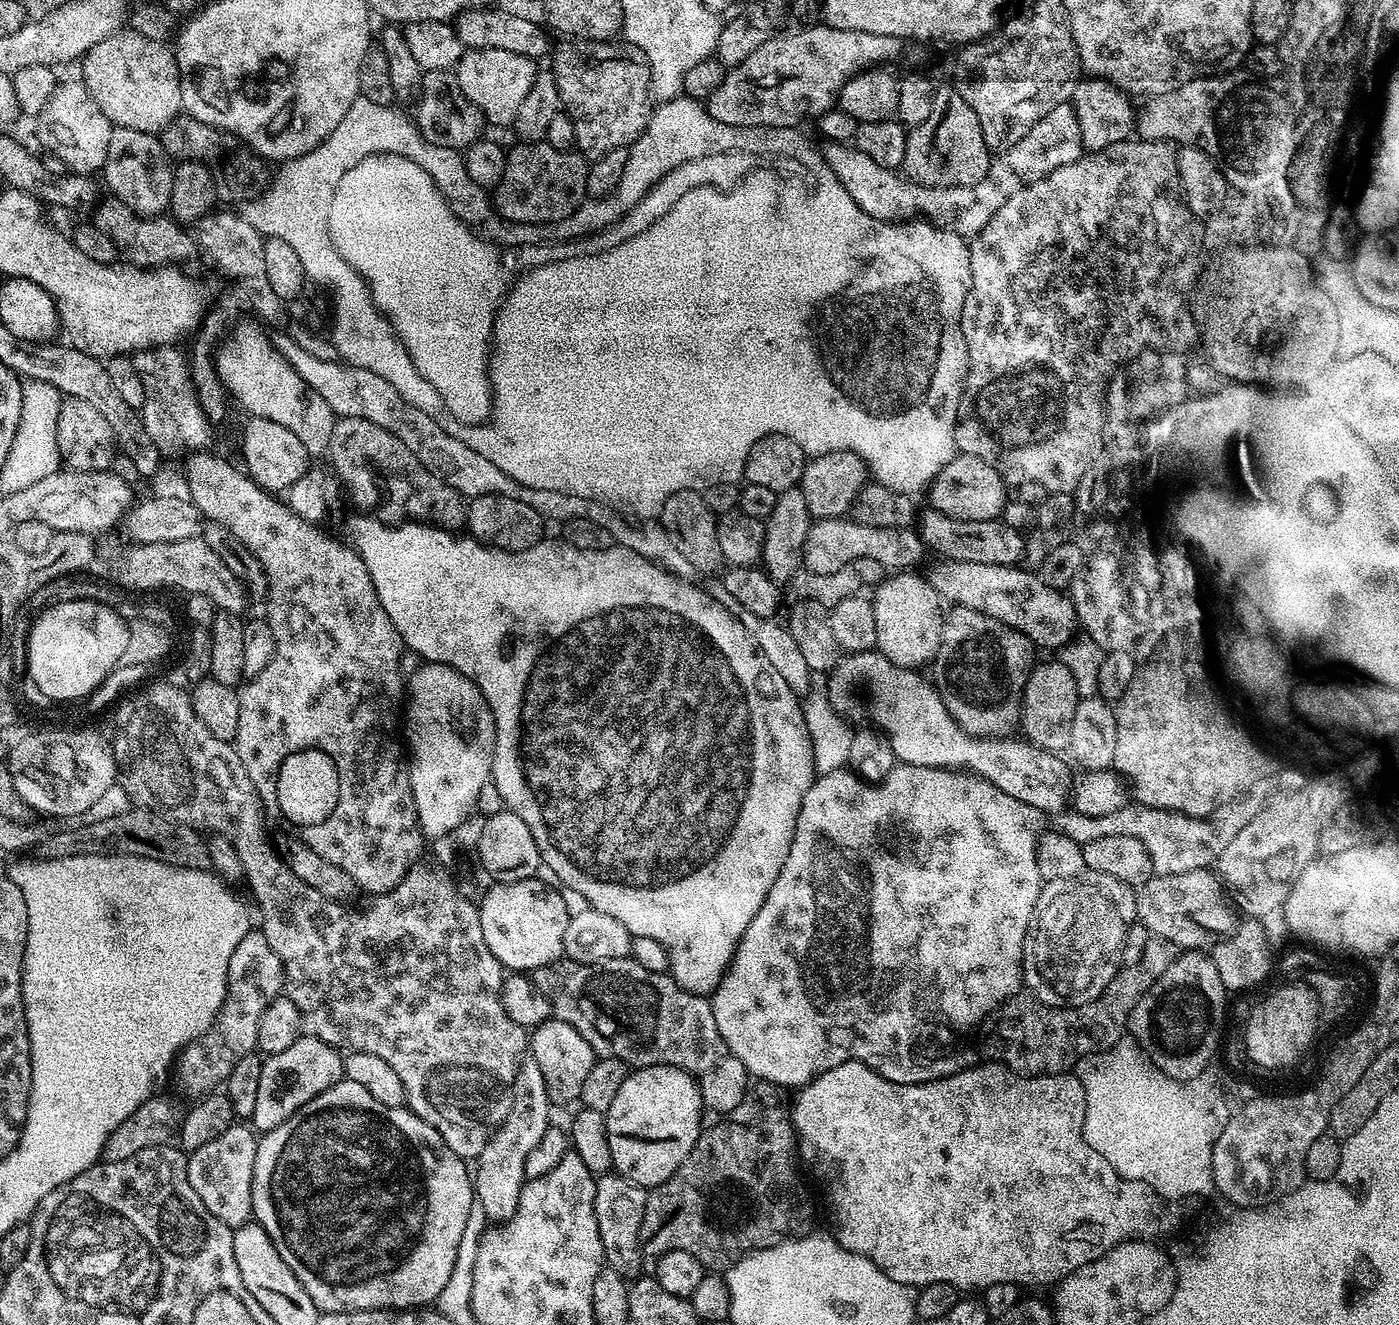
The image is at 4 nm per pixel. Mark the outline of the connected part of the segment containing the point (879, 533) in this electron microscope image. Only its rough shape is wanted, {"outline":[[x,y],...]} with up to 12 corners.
{"outline":[[820,518],[802,564],[834,574],[858,558],[906,570],[926,555],[915,531]]}

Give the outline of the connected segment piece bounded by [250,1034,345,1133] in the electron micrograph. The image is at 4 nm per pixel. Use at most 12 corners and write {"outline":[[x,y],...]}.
{"outline":[[317,1036],[264,1060],[251,1123],[261,1133],[343,1079]]}

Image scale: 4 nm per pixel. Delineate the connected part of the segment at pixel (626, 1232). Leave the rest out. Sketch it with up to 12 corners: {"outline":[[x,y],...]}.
{"outline":[[619,1174],[596,1181],[604,1259],[625,1278],[646,1261],[649,1189]]}

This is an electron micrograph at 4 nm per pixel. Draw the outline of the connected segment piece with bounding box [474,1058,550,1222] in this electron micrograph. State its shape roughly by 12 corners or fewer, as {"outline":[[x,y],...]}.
{"outline":[[519,1061],[509,1112],[474,1164],[492,1222],[516,1212],[526,1154],[546,1134],[546,1078]]}

